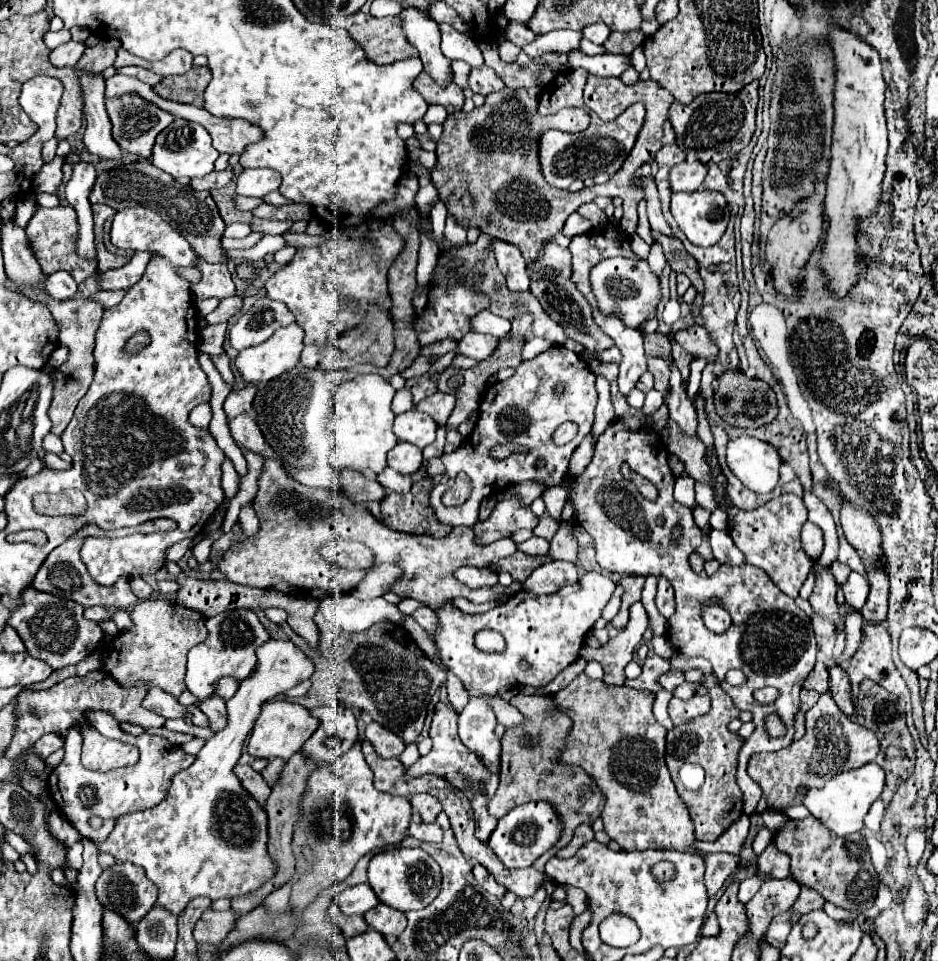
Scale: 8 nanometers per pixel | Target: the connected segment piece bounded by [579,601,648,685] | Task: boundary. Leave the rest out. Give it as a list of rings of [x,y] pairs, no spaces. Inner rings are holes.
[[[634,603],[630,607],[630,621],[618,633],[612,637],[600,648],[592,648],[583,644],[579,656],[584,657],[587,661],[597,661],[604,669],[603,681],[606,685],[624,685],[624,667],[632,661],[634,651],[638,649],[642,641],[642,633],[648,627],[648,615],[642,607],[642,603]]]

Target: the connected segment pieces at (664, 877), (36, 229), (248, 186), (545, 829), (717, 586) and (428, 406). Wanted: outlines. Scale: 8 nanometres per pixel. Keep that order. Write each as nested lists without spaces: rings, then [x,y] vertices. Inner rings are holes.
[[[669,861],[659,862],[653,867],[652,873],[660,882],[669,881],[675,873],[674,865]]]
[[[58,205],[54,209],[46,209],[46,207],[36,207],[34,217],[28,221],[28,237],[30,237],[30,245],[32,251],[36,253],[36,259],[42,267],[42,271],[46,275],[54,273],[54,271],[68,271],[70,275],[74,275],[76,283],[82,283],[86,277],[90,277],[92,273],[96,273],[96,259],[84,259],[76,253],[76,239],[78,239],[78,221],[76,221],[76,211],[70,205]]]
[[[244,169],[238,175],[238,195],[264,197],[280,187],[280,175],[274,169]]]
[[[526,803],[498,821],[498,827],[490,835],[488,845],[506,867],[530,867],[542,853],[556,845],[556,841],[562,835],[562,827],[564,825],[560,821],[560,815],[550,803]]]
[[[622,421],[610,425],[608,431],[600,435],[598,453],[594,455],[592,463],[582,475],[574,479],[568,501],[572,503],[576,525],[584,527],[592,535],[596,545],[596,559],[602,569],[626,575],[658,575],[672,583],[676,591],[676,613],[668,619],[668,637],[672,647],[686,657],[708,659],[716,677],[720,679],[720,687],[730,695],[734,705],[740,711],[752,713],[756,729],[740,747],[736,771],[736,783],[744,793],[744,813],[752,815],[762,797],[762,789],[746,773],[748,759],[752,753],[780,751],[792,743],[794,719],[800,709],[798,693],[806,675],[816,663],[816,639],[810,617],[798,609],[794,599],[782,593],[762,569],[750,563],[739,567],[721,565],[709,578],[702,578],[690,569],[688,557],[702,541],[702,531],[694,523],[692,509],[678,505],[672,497],[674,475],[668,467],[666,445],[660,439],[660,433],[648,425],[636,431],[628,429]],[[622,463],[628,463],[634,473],[654,483],[658,489],[656,501],[644,499],[636,485],[622,475]],[[660,517],[664,519],[662,527],[656,523]],[[676,525],[682,527],[680,539],[674,539],[672,535]],[[708,597],[722,599],[722,607],[732,615],[732,627],[728,633],[712,633],[704,627],[700,611],[702,601]],[[730,669],[740,669],[746,675],[746,683],[728,685],[724,675]],[[766,685],[778,687],[780,697],[776,703],[760,705],[754,699],[754,691]],[[772,713],[780,715],[788,725],[788,733],[780,739],[772,739],[764,731],[764,719]]]
[[[438,391],[433,394],[432,397],[426,397],[426,399],[422,401],[422,405],[418,405],[416,409],[422,411],[422,413],[432,415],[432,419],[436,419],[436,423],[438,423],[440,427],[444,427],[455,404],[456,397],[454,395],[440,393]]]

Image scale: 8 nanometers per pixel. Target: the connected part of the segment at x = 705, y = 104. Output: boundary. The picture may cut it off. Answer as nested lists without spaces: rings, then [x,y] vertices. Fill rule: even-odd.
[[[758,81],[748,83],[738,93],[706,93],[698,95],[690,105],[674,103],[670,107],[670,123],[676,133],[676,145],[684,153],[694,151],[704,165],[714,165],[738,155],[750,143],[756,129],[756,103]]]

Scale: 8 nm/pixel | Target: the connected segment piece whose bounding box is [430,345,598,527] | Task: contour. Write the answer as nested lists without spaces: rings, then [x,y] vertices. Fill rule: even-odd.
[[[554,345],[552,349],[536,355],[534,359],[522,361],[514,377],[490,385],[482,397],[480,417],[474,425],[474,431],[468,435],[462,449],[442,455],[442,463],[450,477],[456,477],[460,471],[464,471],[472,479],[472,485],[474,485],[472,495],[464,505],[446,507],[440,501],[442,493],[436,493],[436,487],[434,487],[434,491],[430,493],[430,503],[436,511],[436,517],[442,523],[452,525],[452,527],[456,525],[472,527],[478,521],[480,501],[484,497],[496,495],[508,485],[516,485],[526,479],[542,483],[544,489],[560,485],[562,479],[568,477],[568,461],[570,461],[570,455],[574,453],[574,447],[578,447],[580,439],[584,439],[584,435],[590,433],[590,427],[594,421],[594,407],[598,401],[594,381],[596,377],[590,373],[588,365],[584,363],[580,355],[564,349],[562,345]],[[556,385],[562,385],[564,391],[554,393]],[[566,421],[576,423],[578,433],[568,445],[558,447],[552,441],[552,433],[556,431],[558,425]],[[506,441],[526,445],[530,447],[530,453],[528,455],[514,453],[504,461],[492,459],[490,449]]]

